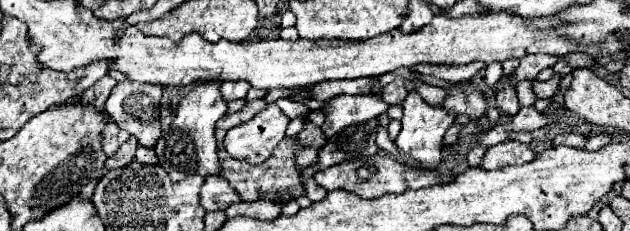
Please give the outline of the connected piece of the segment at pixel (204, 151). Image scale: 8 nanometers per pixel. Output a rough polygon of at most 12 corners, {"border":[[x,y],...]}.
{"border":[[218,82],[180,100],[154,146],[172,180],[220,174]]}

